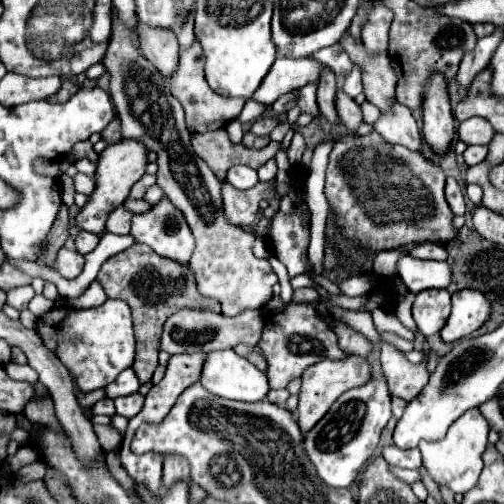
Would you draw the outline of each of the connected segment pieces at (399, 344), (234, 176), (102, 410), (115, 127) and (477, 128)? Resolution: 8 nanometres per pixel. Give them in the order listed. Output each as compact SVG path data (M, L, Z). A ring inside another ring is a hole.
M379 333L384 341L392 344L399 351L407 353L414 349L413 343L397 336L393 333Z
M236 165L236 167L228 169L226 181L230 185L234 185L236 189L250 189L250 187L254 187L258 183L258 175L256 175L254 169L250 169L246 165Z
M102 399L92 407L94 415L114 415L114 401L112 399Z
M112 121L104 131L102 131L102 137L108 141L108 143L118 143L122 139L120 135L120 121Z
M472 117L460 123L458 127L458 137L466 145L488 145L490 139L494 137L494 129L490 123L482 117Z

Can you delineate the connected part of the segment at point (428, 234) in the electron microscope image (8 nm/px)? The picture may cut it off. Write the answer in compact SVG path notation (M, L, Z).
M372 131L370 135L364 137L348 135L334 143L330 163L326 169L324 193L328 197L328 203L338 213L338 225L342 227L342 235L360 243L362 247L384 251L424 241L446 245L458 241L458 229L452 225L454 213L448 207L444 195L444 181L446 175L440 169L440 165L434 165L420 153L408 151L402 145L388 145L376 131Z

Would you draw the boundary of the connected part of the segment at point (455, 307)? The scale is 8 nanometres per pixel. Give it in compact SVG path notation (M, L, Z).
M462 289L452 295L452 313L440 331L442 341L452 343L480 329L492 315L492 303L478 289Z

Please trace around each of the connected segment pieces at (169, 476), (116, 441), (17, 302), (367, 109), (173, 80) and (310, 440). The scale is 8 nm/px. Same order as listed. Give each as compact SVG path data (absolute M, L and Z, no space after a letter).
M164 455L164 477L162 477L164 487L170 487L178 479L192 483L188 461L182 455Z
M94 425L94 433L96 433L104 451L118 449L122 443L122 435L112 425Z
M32 285L14 287L14 289L12 289L12 291L8 291L6 295L8 295L8 299L6 299L6 303L8 303L8 305L12 305L12 307L14 307L14 309L18 309L18 311L24 311L24 309L26 309L26 305L30 303L30 299L34 297L34 289L32 289Z
M364 101L362 103L362 113L364 113L364 121L366 123L370 123L370 125L374 125L376 123L376 119L380 117L380 109L378 107L374 107L372 103L368 103L368 101Z
M194 41L188 49L180 49L180 59L174 73L170 75L168 85L170 85L170 93L176 95L176 99L184 107L186 127L190 133L206 133L224 127L226 123L234 121L242 113L242 107L246 103L244 99L236 99L236 97L220 97L208 87L204 79L204 51L198 41Z
M386 375L370 377L368 383L342 393L330 411L304 437L304 451L318 471L318 477L330 487L348 487L364 463L372 457L380 431L390 421L390 391Z

